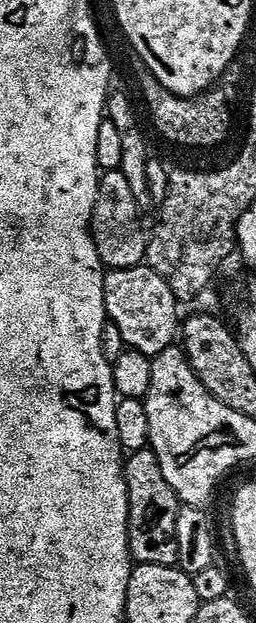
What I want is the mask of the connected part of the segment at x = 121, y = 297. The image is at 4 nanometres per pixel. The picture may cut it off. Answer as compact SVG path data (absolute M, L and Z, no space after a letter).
M150 265L111 269L102 278L104 307L109 321L116 323L120 339L127 349L135 349L154 358L158 352L175 344L180 333L180 303L172 295L172 287Z

